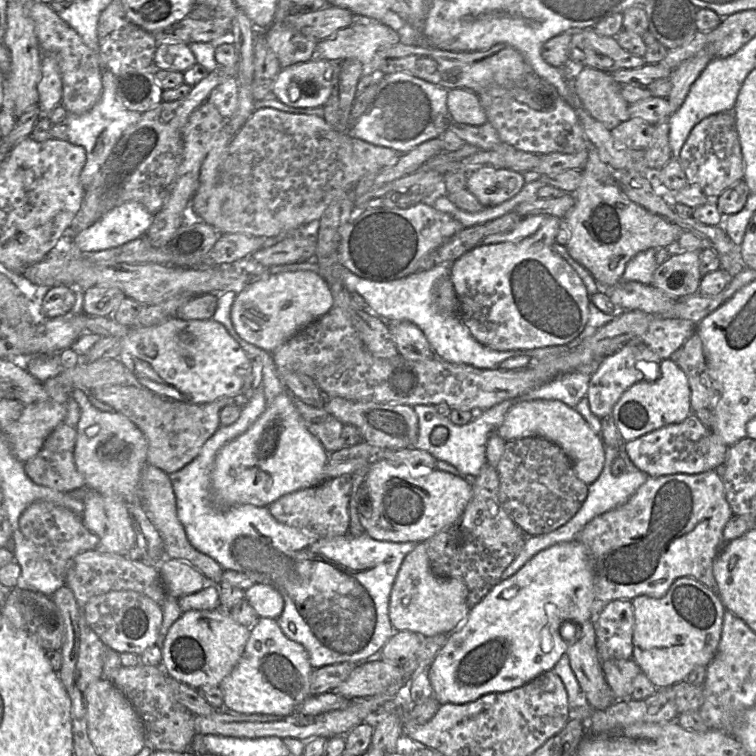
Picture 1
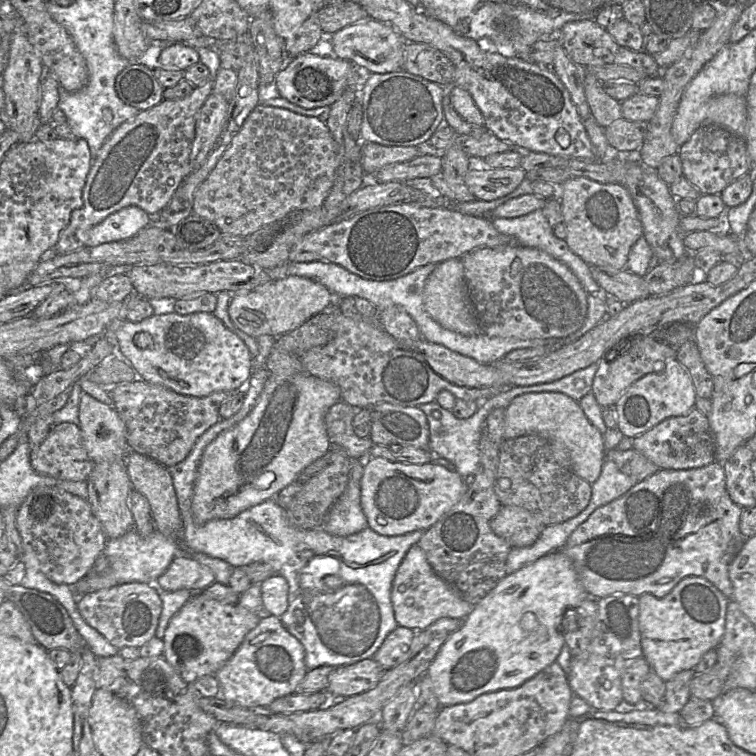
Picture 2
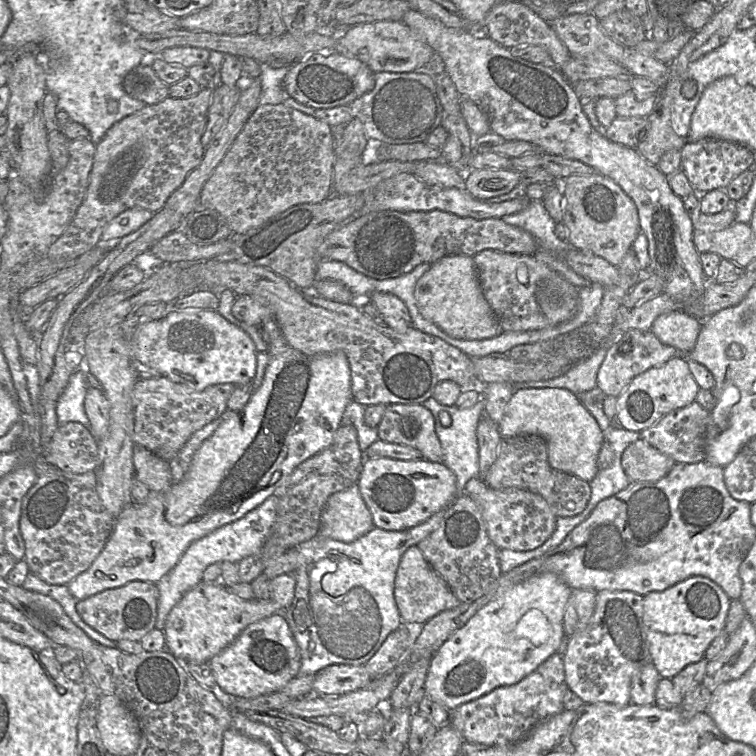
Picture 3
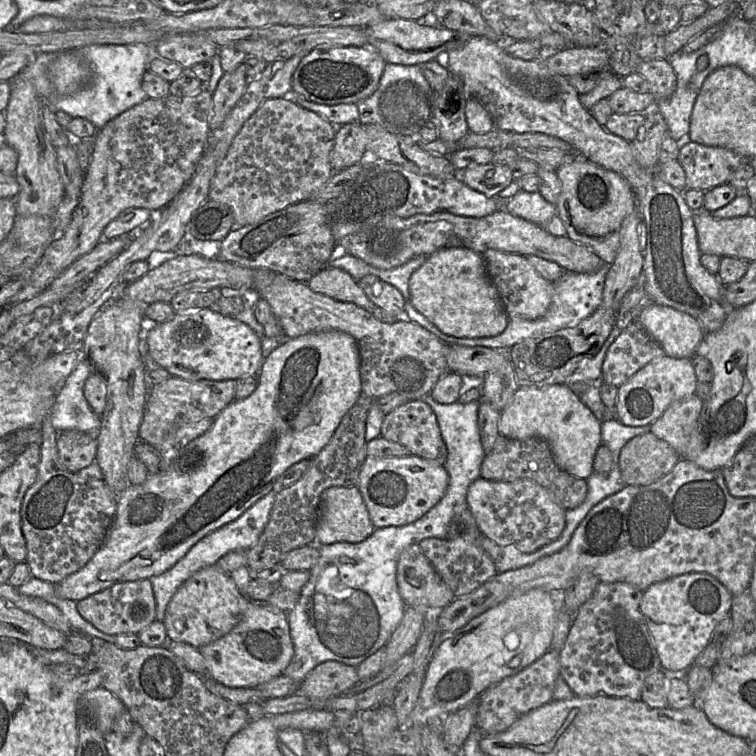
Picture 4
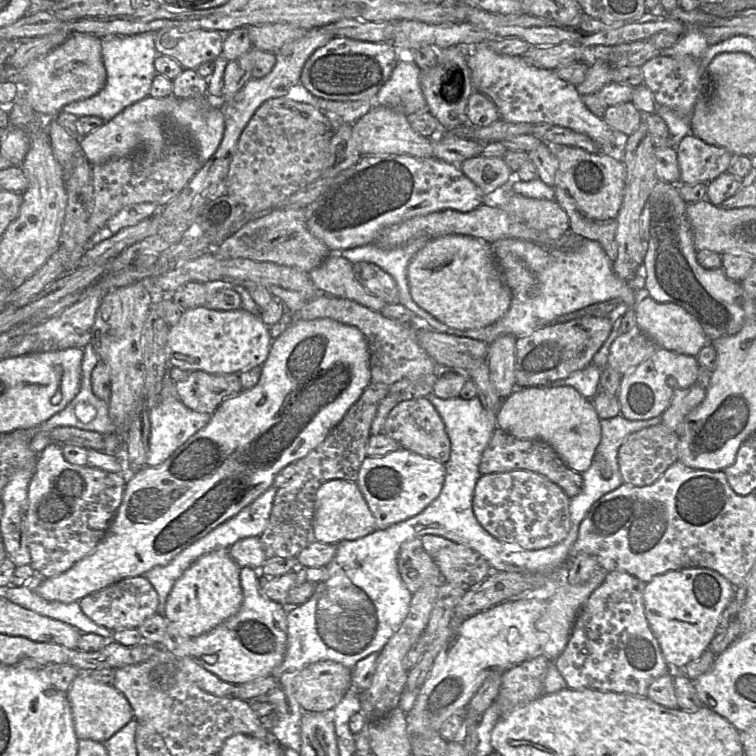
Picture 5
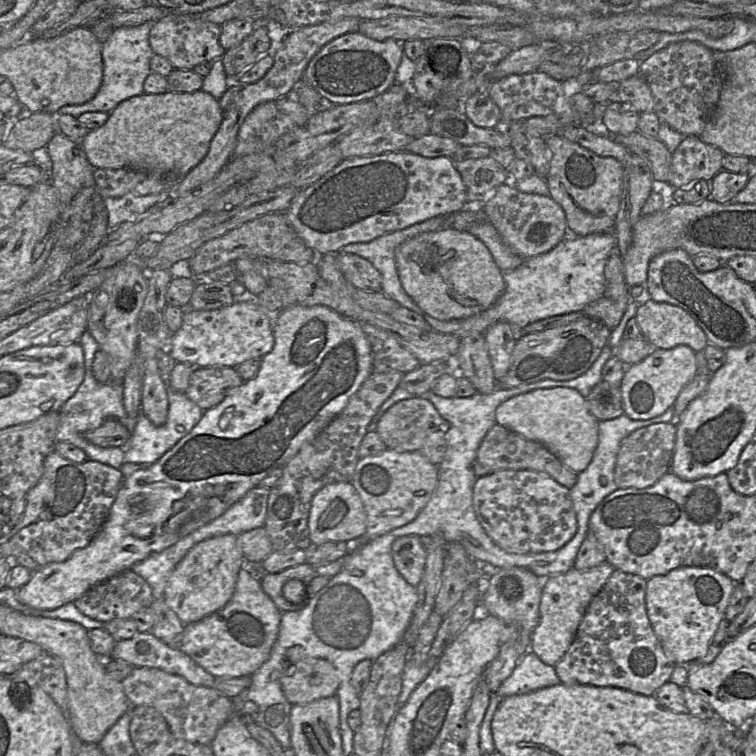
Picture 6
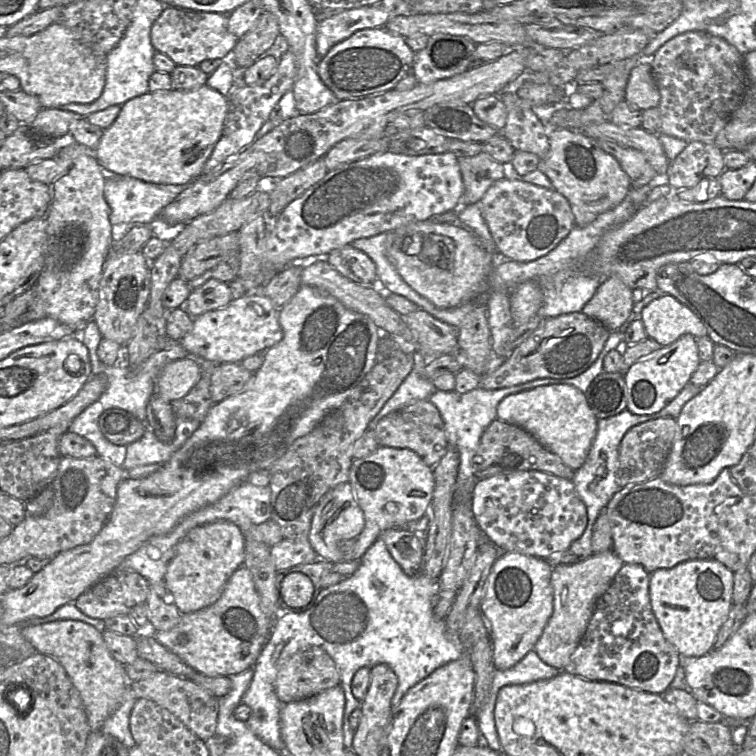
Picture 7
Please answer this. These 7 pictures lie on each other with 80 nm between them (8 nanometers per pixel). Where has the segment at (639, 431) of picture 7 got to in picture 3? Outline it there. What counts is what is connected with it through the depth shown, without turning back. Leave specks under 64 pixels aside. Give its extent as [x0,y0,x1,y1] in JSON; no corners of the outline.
[621,438,675,482]

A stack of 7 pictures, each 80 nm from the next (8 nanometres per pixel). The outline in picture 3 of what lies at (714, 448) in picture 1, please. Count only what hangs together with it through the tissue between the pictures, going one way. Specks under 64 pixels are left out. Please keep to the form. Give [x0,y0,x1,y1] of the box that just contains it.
[640,400,709,463]

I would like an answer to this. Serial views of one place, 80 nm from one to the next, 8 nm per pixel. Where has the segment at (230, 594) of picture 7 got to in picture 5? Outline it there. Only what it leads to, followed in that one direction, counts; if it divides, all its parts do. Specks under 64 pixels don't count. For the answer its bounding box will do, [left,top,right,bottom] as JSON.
[192,567,286,685]

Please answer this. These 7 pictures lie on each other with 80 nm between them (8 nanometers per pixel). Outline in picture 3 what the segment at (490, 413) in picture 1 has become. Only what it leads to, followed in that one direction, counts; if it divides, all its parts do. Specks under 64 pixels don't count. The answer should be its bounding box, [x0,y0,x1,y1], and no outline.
[423,397,485,495]

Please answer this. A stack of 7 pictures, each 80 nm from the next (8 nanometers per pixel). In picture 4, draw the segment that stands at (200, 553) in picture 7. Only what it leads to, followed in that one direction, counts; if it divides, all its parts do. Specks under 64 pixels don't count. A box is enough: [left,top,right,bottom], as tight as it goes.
[163,565,248,648]

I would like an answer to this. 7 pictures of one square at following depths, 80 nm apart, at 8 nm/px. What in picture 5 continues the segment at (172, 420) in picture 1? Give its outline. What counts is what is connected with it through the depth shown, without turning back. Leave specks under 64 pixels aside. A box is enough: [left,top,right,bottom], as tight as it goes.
[176,371,243,415]

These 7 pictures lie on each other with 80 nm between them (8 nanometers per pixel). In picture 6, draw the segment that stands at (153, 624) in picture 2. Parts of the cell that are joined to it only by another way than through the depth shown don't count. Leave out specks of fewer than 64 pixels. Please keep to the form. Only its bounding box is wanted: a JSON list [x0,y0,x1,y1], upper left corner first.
[74,569,153,623]

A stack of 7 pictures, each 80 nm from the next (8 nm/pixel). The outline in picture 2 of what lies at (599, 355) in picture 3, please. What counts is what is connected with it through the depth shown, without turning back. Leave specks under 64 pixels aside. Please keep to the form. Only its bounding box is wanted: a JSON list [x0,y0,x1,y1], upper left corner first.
[522,362,598,398]

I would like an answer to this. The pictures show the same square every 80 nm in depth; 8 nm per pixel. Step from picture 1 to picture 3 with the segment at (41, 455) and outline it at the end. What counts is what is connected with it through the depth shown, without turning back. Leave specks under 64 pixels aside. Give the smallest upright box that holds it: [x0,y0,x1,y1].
[42,422,98,474]

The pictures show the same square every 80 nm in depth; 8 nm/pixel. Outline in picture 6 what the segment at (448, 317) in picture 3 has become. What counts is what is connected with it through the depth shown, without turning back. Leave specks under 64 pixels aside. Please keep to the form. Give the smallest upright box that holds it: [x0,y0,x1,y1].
[395,228,505,320]

